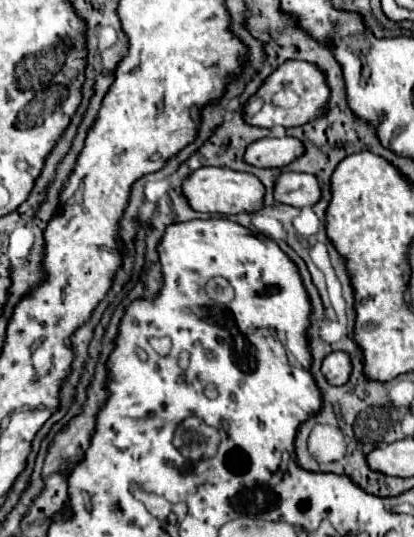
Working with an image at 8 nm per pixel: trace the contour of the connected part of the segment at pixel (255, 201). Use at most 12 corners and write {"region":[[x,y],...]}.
{"region":[[204,166],[184,178],[196,212],[256,212],[264,186],[252,174]]}

